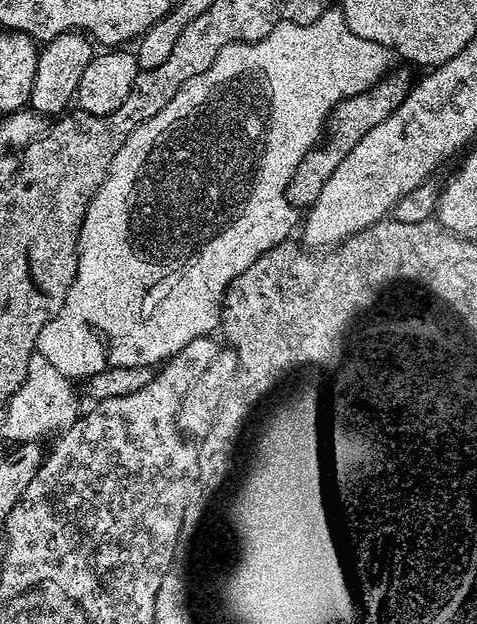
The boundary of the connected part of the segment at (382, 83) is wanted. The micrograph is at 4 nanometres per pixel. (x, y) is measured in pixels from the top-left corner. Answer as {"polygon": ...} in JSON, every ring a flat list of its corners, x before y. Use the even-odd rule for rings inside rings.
{"polygon":[[387,74,378,80,370,90,360,95,354,95,351,99,341,99,328,116,328,130,319,146,308,152,304,161,296,169,296,173,291,177,290,184,286,187,286,198,295,209,309,209,314,202,320,197,320,191,324,189,324,183,328,177,344,161,344,157,380,121,387,119,390,114,404,101,404,97,410,91,412,86,411,80,406,80,402,75]]}

